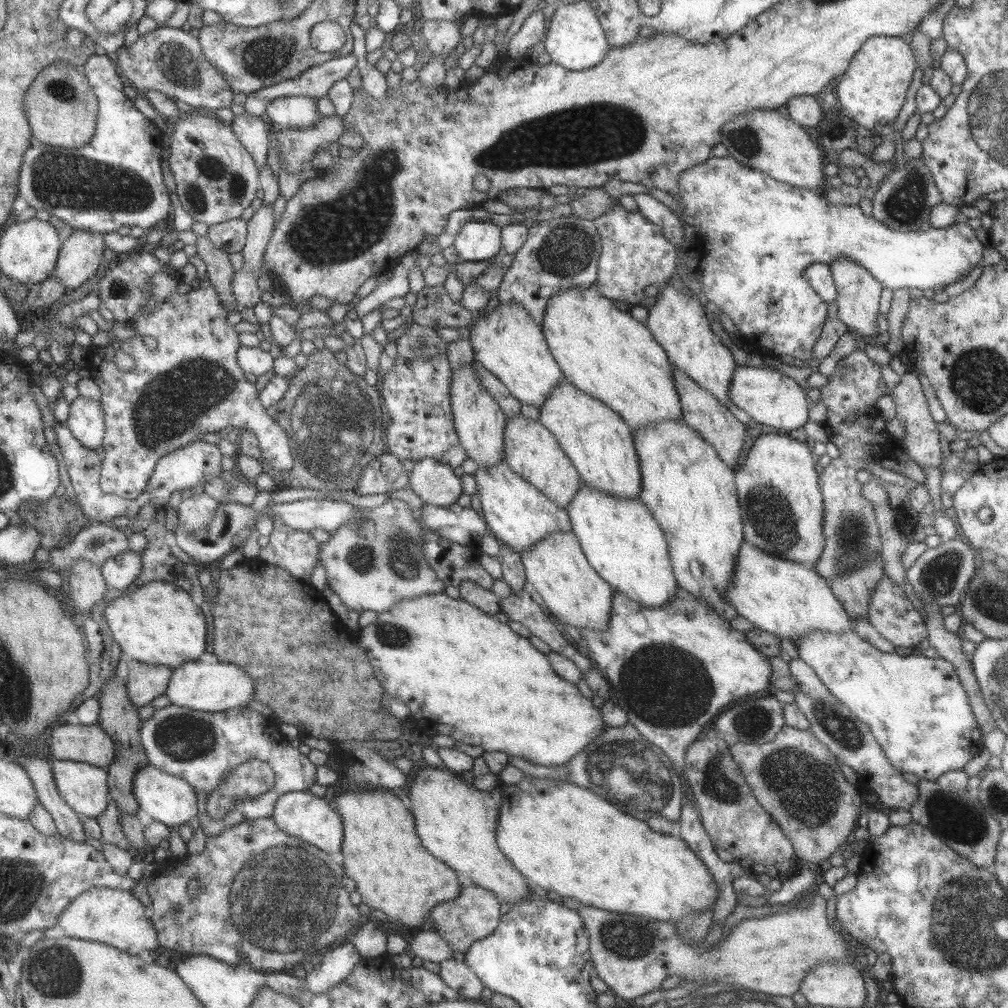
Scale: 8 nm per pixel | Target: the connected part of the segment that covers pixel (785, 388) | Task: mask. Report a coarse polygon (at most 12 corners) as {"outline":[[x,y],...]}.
{"outline":[[737,365],[728,399],[750,420],[788,434],[808,421],[795,380]]}

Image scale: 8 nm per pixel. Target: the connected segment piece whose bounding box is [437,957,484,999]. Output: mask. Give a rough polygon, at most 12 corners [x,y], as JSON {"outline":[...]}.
{"outline":[[463,961],[437,963],[438,976],[465,999],[480,998],[483,984]]}

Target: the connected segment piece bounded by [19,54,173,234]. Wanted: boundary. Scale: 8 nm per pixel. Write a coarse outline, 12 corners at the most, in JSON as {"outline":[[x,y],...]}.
{"outline":[[115,55],[83,68],[100,101],[79,148],[33,140],[19,195],[74,229],[170,220],[164,135]]}

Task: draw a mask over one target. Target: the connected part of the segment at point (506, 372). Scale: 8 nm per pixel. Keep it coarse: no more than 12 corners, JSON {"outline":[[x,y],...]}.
{"outline":[[517,303],[477,311],[473,359],[520,404],[561,380],[542,328]]}

